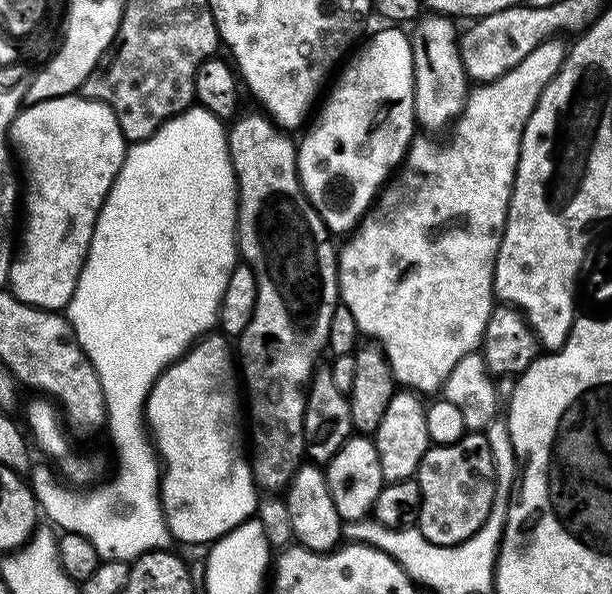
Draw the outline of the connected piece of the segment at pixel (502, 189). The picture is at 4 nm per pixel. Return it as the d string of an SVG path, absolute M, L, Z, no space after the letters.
M556 36L545 39L521 63L510 68L504 75L498 76L491 82L473 85L469 89L468 101L464 103L464 110L461 111L460 117L451 127L450 133L452 135L449 136L448 142L431 142L428 138L420 138L421 136L413 137L412 144L408 147L408 152L404 156L398 173L376 195L372 209L361 218L355 230L347 235L346 241L348 243L344 247L342 245L339 247L336 259L336 284L339 301L342 303L343 309L345 306L349 316L356 321L357 328L368 337L365 339L375 339L380 349L384 351L384 355L388 357L388 363L397 383L409 391L419 392L424 396L432 393L435 395L443 387L444 380L448 378L454 364L458 364L458 360L462 360L462 356L473 353L484 339L486 324L490 320L490 314L494 307L494 291L492 289L494 268L496 267L500 241L504 235L504 225L508 219L508 205L512 199L512 185L516 179L516 165L520 159L520 141L524 135L526 124L530 120L530 112L534 112L534 108L538 104L538 96L542 96L546 84L555 76L558 68L562 68L564 63L566 46L559 40L561 39Z

